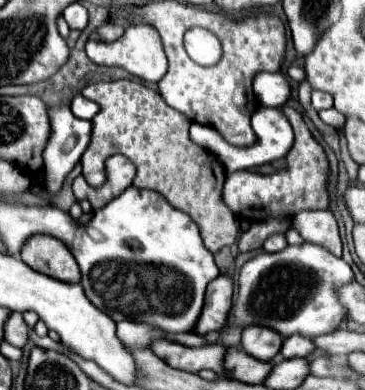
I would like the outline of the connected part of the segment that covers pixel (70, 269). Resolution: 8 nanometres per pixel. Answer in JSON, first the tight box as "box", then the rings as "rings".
{"box":[21,234,81,283],"rings":[[[38,234],[27,239],[21,249],[21,259],[35,271],[65,283],[77,283],[81,277],[69,247],[52,236]]]}

